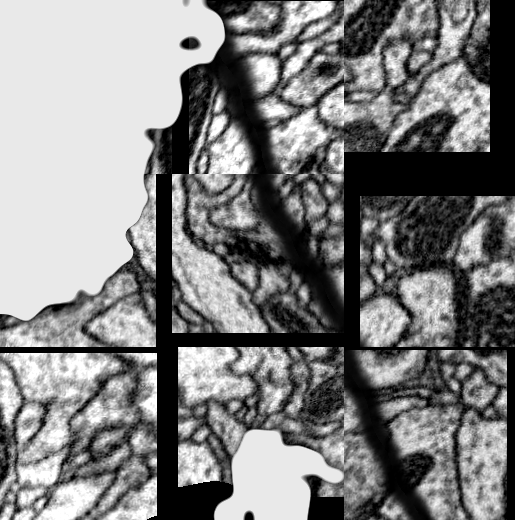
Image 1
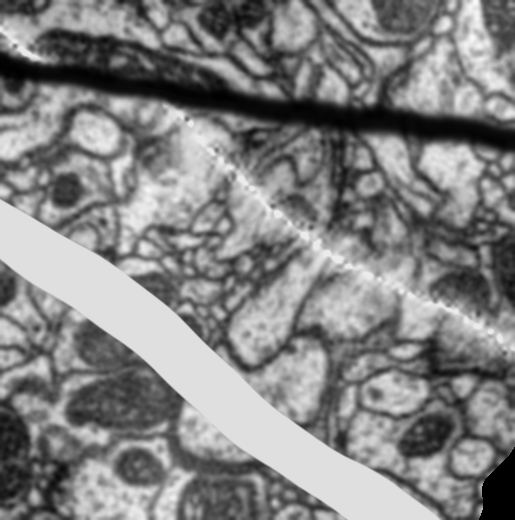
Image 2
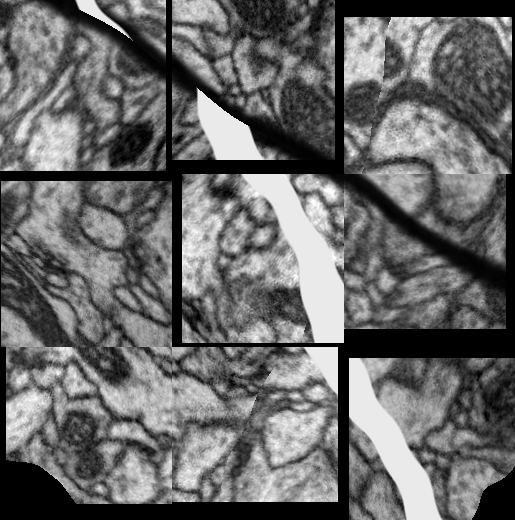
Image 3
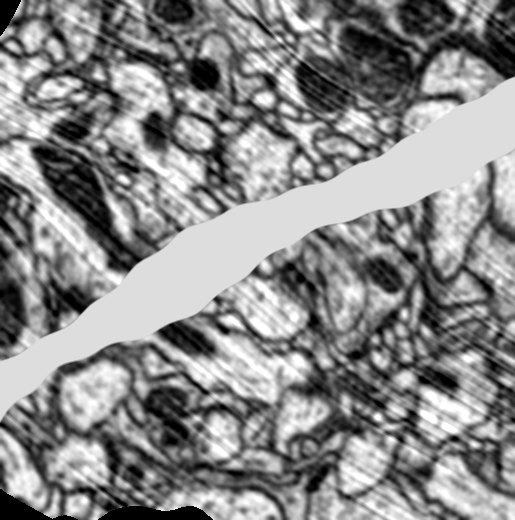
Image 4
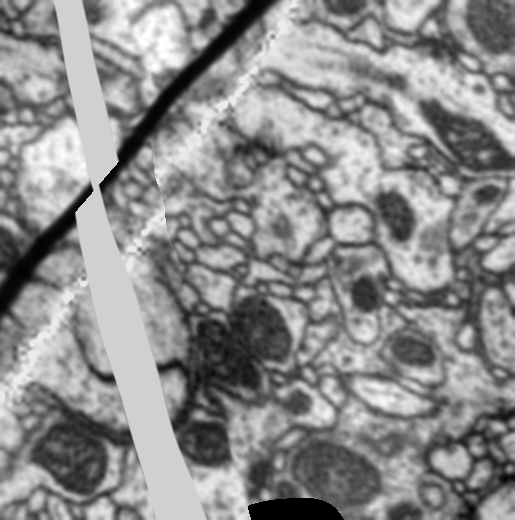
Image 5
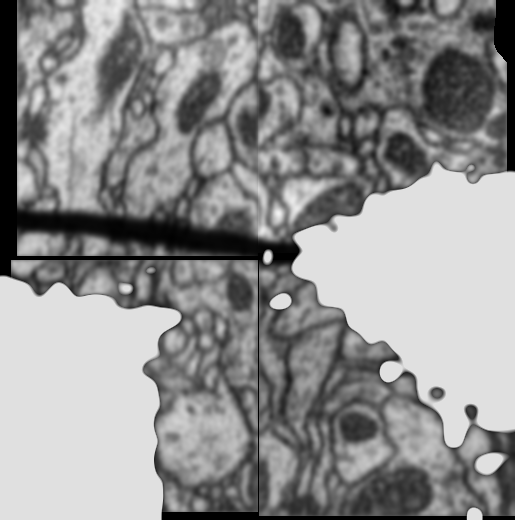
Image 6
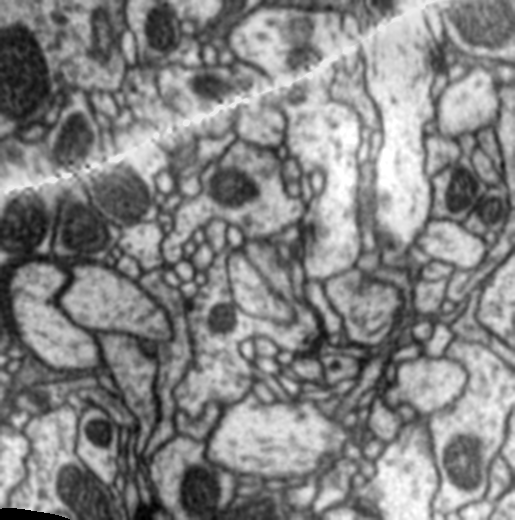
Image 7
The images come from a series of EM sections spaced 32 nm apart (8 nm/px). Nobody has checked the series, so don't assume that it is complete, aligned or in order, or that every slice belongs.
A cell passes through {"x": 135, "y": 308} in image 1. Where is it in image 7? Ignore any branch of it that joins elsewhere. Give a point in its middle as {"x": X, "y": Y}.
{"x": 427, "y": 385}

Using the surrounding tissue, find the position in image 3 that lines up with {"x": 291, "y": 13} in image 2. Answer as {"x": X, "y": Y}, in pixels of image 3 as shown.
{"x": 120, "y": 490}

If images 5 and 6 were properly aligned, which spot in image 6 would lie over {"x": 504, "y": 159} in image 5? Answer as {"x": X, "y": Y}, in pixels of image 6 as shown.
{"x": 124, "y": 24}

